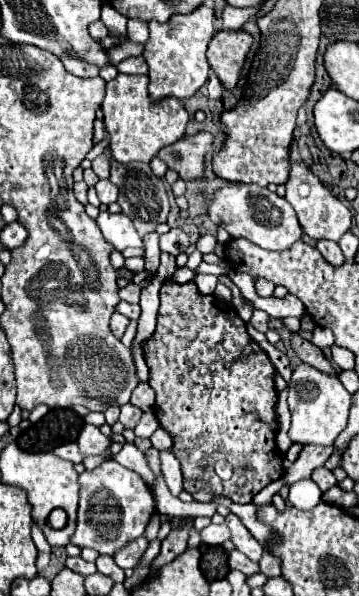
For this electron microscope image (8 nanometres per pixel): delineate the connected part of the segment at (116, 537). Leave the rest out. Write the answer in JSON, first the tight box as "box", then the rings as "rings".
{"box":[71,460,155,556],"rings":[[[103,460],[95,470],[85,470],[79,476],[81,500],[77,512],[77,530],[71,538],[71,544],[81,548],[93,548],[99,554],[113,556],[127,542],[143,536],[149,518],[155,514],[155,500],[149,492],[149,486],[141,476],[117,460]]]}

